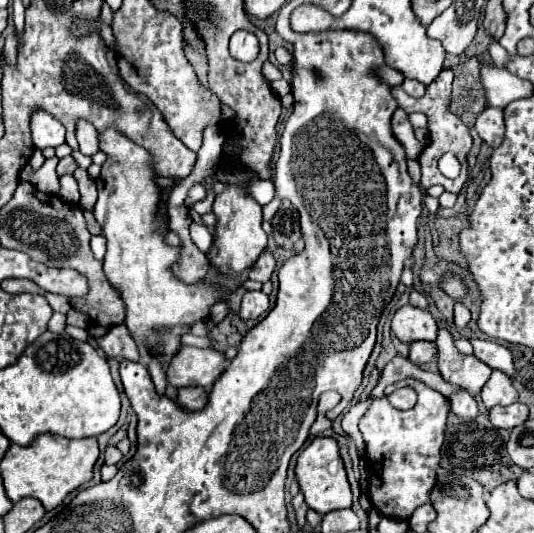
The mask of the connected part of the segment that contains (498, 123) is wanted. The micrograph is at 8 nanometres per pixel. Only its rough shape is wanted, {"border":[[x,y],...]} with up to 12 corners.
{"border":[[488,107],[475,129],[492,148],[505,134],[503,110]]}

